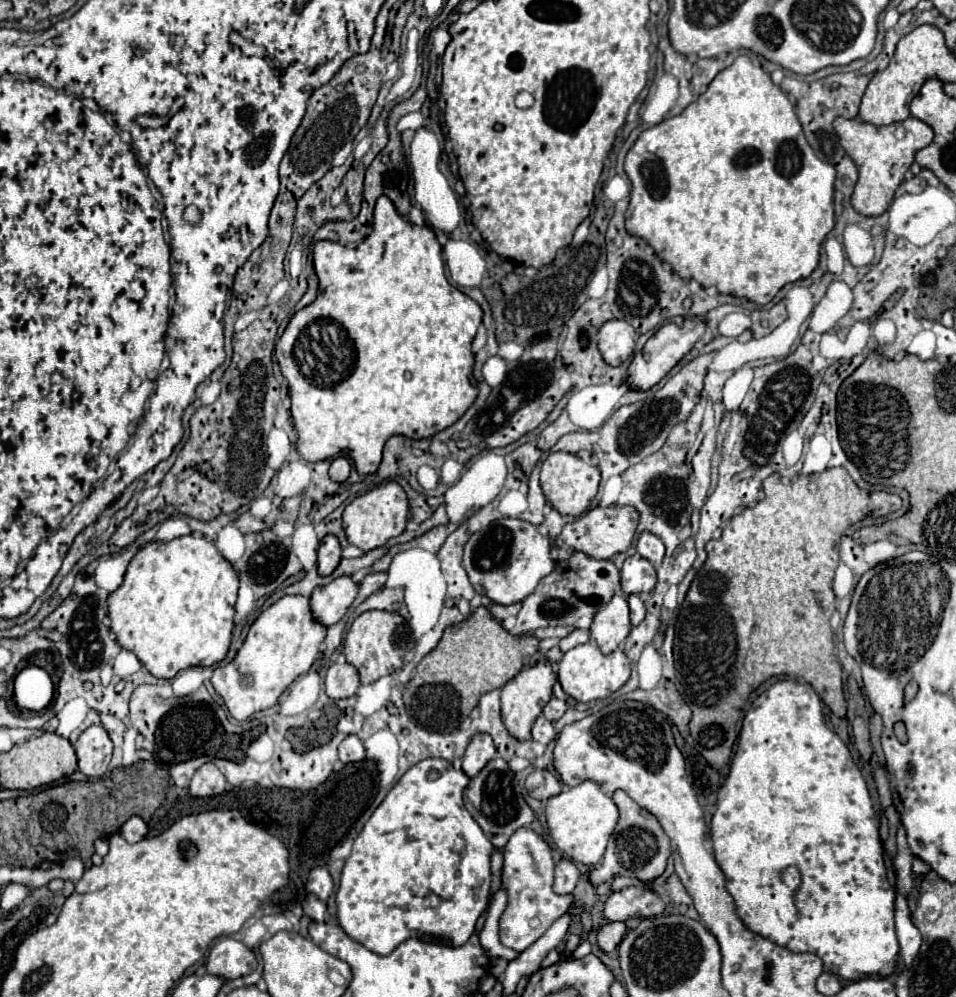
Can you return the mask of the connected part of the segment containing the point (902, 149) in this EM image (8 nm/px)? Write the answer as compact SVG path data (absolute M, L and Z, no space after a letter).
M837 117L833 127L841 147L859 169L859 179L851 195L853 209L865 217L879 217L889 209L897 187L901 185L905 173L915 161L915 153L933 141L933 129L915 117L885 127L877 127L861 119Z

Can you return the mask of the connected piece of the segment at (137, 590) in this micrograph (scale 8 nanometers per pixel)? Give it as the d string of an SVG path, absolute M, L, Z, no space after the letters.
M191 533L169 543L151 541L135 553L129 561L125 581L107 599L111 631L117 635L117 643L133 651L151 675L169 681L183 669L209 667L225 659L231 643L237 587L237 571L203 535Z

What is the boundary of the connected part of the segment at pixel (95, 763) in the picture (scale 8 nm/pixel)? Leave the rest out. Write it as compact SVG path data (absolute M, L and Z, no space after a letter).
M91 725L79 735L75 753L81 773L85 773L87 777L101 777L111 761L113 743L101 725Z

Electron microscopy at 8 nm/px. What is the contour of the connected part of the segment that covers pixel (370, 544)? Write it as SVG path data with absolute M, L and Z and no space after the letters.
M391 481L353 499L343 511L343 529L351 545L359 547L361 551L371 551L375 547L381 547L387 539L401 535L405 531L407 517L409 517L407 495L397 483Z

